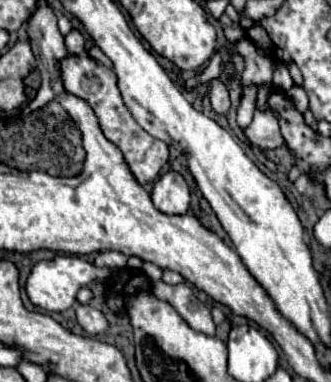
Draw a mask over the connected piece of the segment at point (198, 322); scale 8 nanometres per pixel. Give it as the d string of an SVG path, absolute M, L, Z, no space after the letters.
M156 281L156 283L152 283L152 293L158 299L168 301L194 331L214 335L216 325L212 321L210 309L196 299L196 295L192 293L192 289L186 283L168 285L164 281Z

